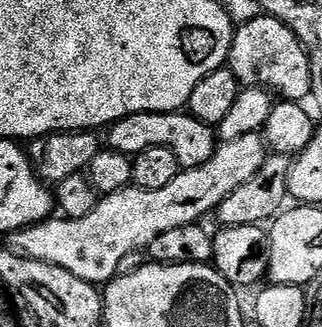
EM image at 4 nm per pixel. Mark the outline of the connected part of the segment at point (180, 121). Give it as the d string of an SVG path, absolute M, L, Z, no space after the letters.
M185 110L180 112L140 112L134 116L124 116L122 120L117 120L108 125L108 132L107 144L112 151L122 152L124 156L132 158L139 155L143 150L151 150L151 146L167 146L167 150L174 151L175 158L179 158L182 169L203 166L203 162L207 162L213 157L219 143L218 133L210 125L199 122L199 118L190 116Z

